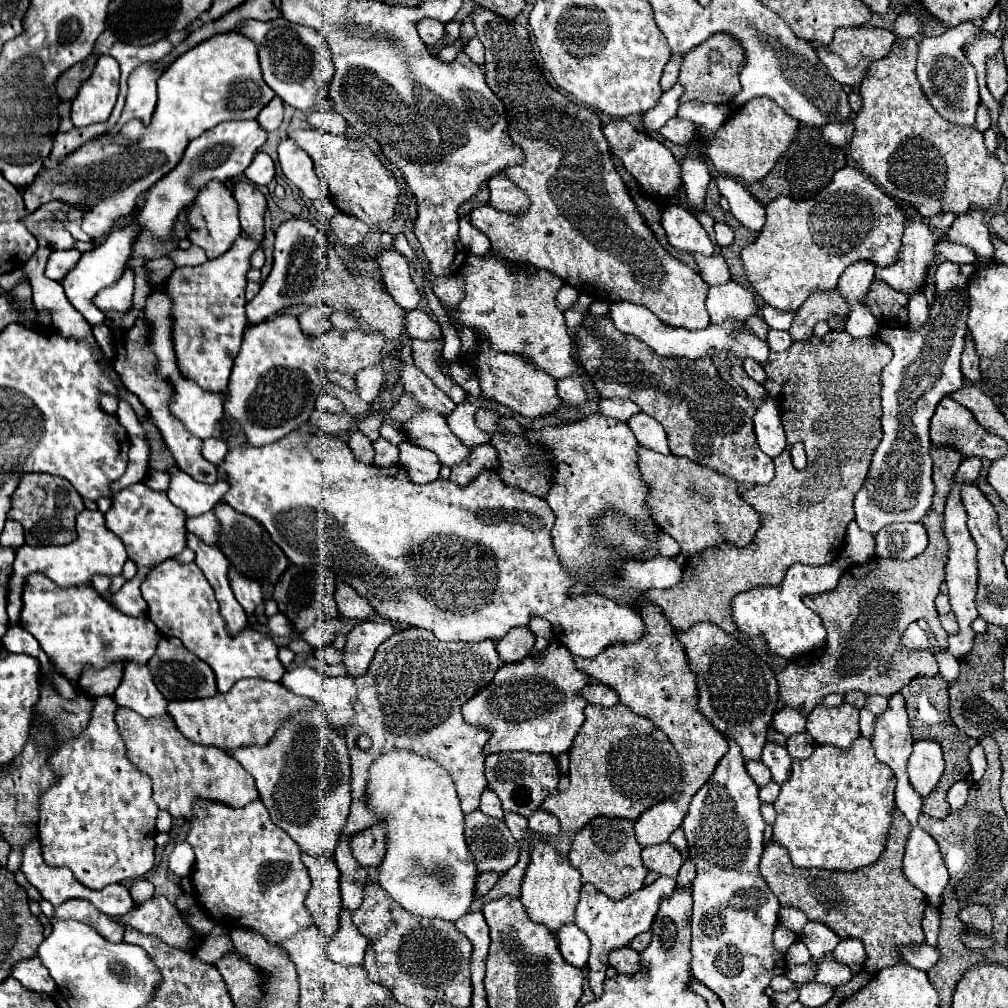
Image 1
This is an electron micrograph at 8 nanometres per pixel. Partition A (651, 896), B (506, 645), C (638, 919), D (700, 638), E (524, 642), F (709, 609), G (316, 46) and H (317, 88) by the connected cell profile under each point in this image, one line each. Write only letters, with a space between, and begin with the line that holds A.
A C
B E
D
F
G H

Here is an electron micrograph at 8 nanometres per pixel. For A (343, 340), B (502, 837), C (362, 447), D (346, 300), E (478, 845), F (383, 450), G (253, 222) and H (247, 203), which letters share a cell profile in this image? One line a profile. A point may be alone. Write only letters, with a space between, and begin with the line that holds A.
A
B E
C
D
F
G H

